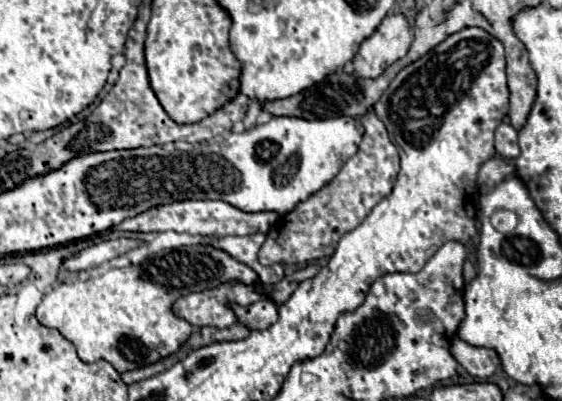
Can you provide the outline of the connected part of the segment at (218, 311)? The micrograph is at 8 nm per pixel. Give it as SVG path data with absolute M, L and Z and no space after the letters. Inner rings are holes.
M223 283L215 289L205 289L201 293L189 293L181 297L175 305L173 311L175 315L183 317L195 327L231 327L235 323L235 313L229 307L229 301L237 305L253 305L261 299L251 285L243 283Z

